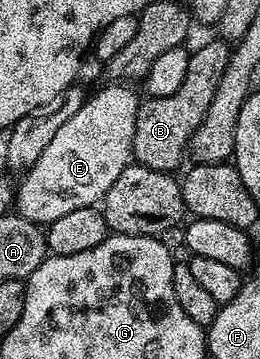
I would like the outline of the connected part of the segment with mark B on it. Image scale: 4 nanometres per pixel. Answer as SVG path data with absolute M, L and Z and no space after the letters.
M215 37L212 43L192 50L189 54L189 73L185 73L185 81L177 93L169 93L169 97L144 98L137 109L137 125L133 129L134 162L149 169L175 173L180 170L179 162L188 154L189 144L197 125L205 117L209 105L213 101L213 93L227 68L232 48L222 38Z

